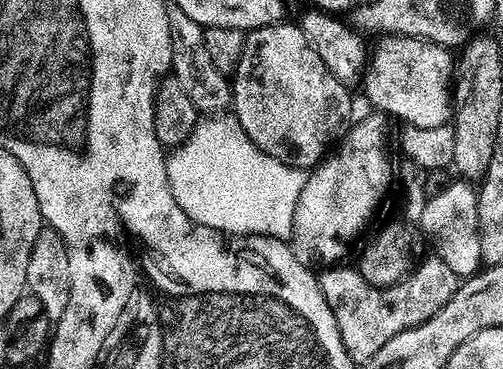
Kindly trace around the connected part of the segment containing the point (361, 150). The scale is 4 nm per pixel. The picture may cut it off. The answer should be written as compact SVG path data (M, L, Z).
M372 111L369 114L369 117L362 118L357 125L355 122L324 160L307 174L302 195L298 195L298 207L294 207L292 237L300 240L314 256L328 261L324 263L340 263L347 258L344 256L348 253L348 244L363 231L364 224L379 207L388 184L394 181L394 165L392 169L392 161L388 158L389 118L380 111Z

